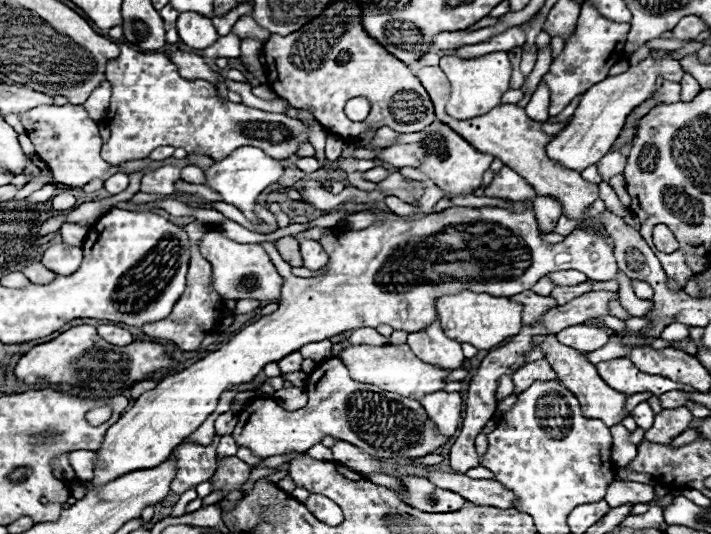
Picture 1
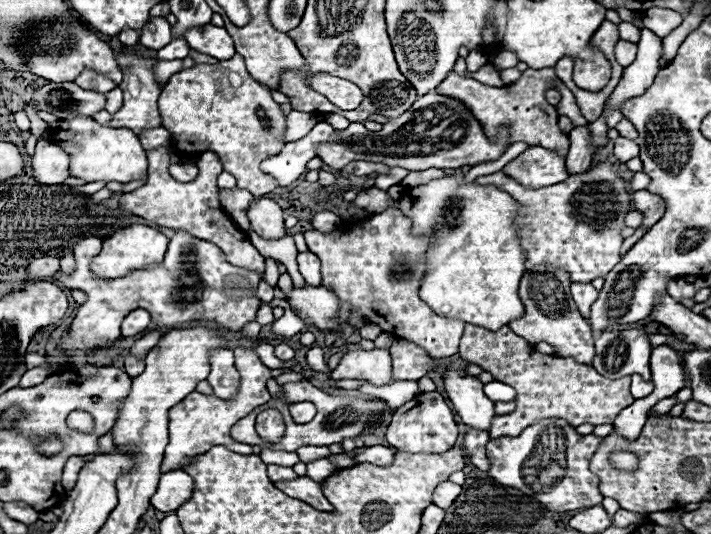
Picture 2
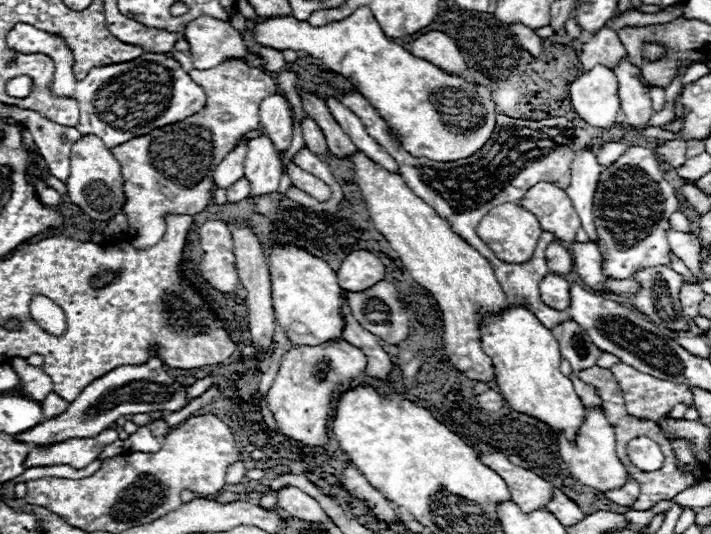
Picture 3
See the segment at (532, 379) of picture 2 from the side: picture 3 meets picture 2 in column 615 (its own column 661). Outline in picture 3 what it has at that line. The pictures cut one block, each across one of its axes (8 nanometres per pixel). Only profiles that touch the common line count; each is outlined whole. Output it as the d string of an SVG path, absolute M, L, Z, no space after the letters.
M614 364L614 368L610 368L610 372L614 374L614 378L618 380L620 384L620 390L622 390L622 398L626 402L626 410L630 412L630 416L634 418L648 418L648 420L662 420L662 416L668 416L670 410L684 402L684 404L692 404L692 392L686 384L674 384L674 382L668 382L668 380L660 380L660 378L654 378L650 374L644 374L628 364Z

